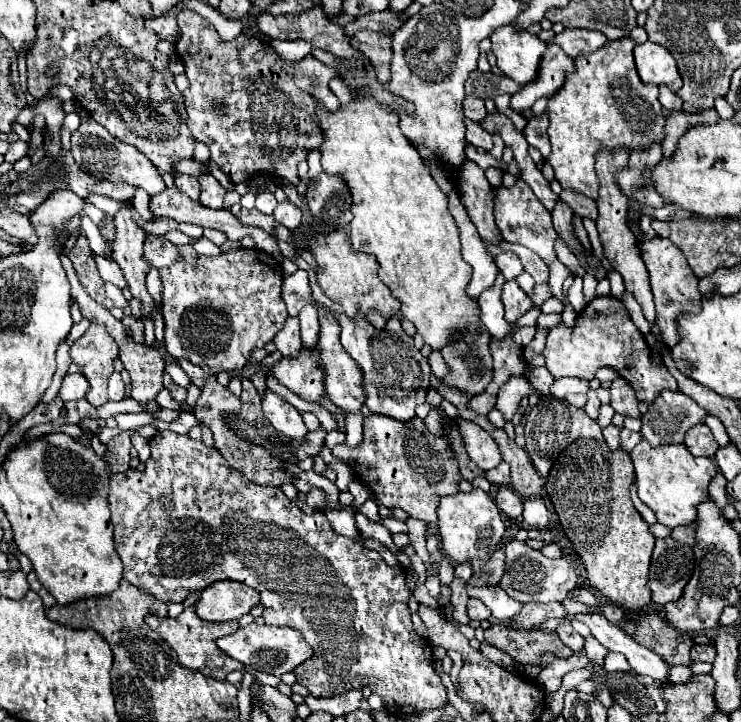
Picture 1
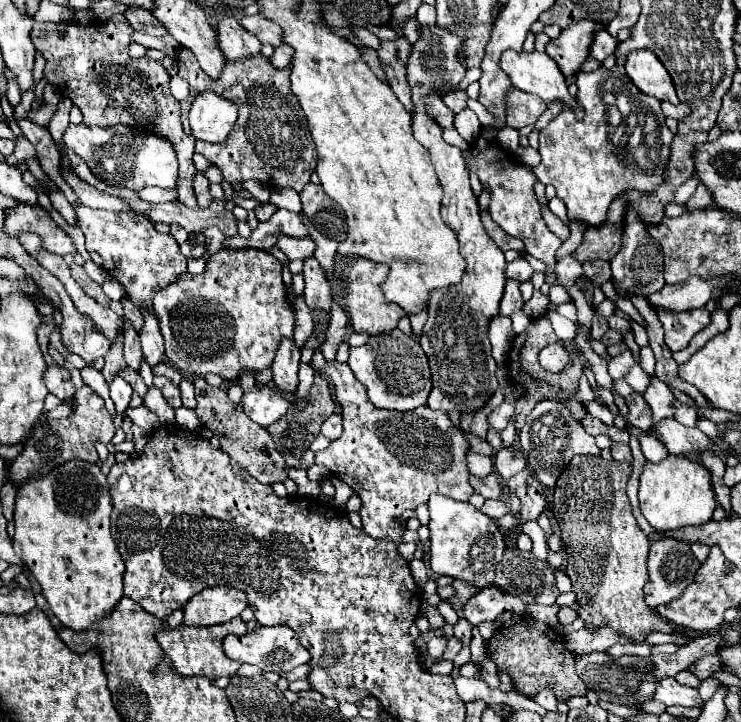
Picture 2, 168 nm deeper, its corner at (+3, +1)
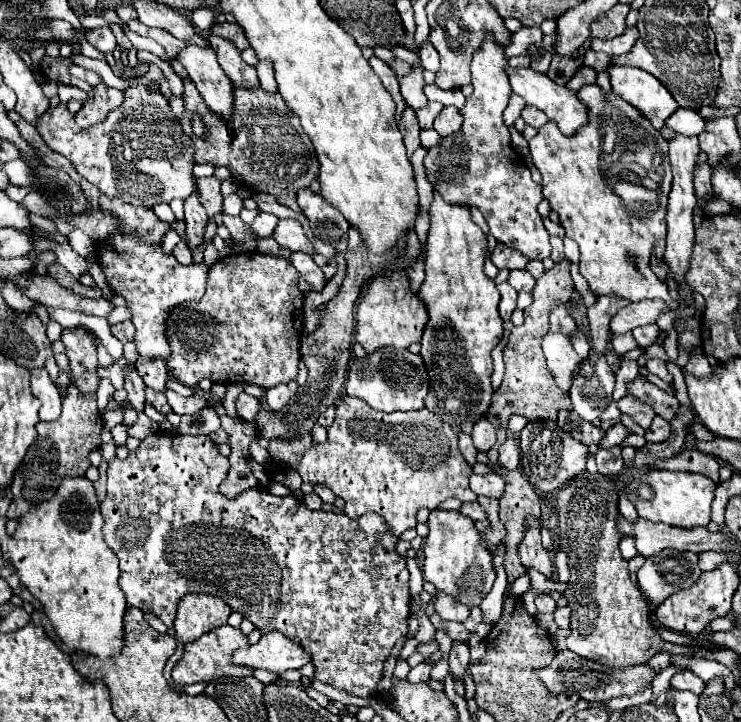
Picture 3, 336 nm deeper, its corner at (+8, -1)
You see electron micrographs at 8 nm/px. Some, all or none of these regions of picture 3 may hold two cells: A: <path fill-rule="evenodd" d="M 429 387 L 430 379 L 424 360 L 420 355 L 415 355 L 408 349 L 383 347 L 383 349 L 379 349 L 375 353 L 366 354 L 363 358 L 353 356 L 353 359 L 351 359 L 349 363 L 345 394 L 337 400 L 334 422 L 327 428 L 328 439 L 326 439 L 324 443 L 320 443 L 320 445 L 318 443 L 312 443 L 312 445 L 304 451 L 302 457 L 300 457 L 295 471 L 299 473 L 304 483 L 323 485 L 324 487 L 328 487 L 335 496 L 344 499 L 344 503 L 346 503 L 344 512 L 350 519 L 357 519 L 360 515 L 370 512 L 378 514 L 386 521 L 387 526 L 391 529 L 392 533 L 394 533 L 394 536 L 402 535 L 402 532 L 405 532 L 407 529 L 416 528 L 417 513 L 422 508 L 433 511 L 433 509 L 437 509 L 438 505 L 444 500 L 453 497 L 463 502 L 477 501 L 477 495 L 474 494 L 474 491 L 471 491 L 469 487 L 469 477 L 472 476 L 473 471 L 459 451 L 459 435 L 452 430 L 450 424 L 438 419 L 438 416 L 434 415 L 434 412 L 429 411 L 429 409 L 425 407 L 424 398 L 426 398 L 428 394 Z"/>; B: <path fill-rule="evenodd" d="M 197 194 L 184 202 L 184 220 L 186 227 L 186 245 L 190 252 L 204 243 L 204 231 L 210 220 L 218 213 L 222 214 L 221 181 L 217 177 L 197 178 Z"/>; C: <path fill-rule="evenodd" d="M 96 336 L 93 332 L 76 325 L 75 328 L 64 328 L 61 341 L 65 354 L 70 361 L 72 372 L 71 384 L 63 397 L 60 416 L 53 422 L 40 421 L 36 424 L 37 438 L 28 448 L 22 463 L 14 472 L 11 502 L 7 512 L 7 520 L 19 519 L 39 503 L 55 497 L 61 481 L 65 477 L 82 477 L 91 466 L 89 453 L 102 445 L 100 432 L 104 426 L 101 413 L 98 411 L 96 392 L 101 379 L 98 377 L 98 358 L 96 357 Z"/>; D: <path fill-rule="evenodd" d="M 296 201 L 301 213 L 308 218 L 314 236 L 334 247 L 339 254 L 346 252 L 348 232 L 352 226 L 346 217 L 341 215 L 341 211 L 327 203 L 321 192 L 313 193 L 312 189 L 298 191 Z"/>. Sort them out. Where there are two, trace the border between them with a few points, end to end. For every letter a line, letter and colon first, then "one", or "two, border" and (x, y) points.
A: two, border (345, 394), (362, 398), (375, 410), (385, 412), (417, 410), (421, 409), (424, 405)
B: two, border (197, 194), (199, 202), (211, 218)
C: two, border (70, 385), (73, 385), (80, 394), (94, 394)
D: one

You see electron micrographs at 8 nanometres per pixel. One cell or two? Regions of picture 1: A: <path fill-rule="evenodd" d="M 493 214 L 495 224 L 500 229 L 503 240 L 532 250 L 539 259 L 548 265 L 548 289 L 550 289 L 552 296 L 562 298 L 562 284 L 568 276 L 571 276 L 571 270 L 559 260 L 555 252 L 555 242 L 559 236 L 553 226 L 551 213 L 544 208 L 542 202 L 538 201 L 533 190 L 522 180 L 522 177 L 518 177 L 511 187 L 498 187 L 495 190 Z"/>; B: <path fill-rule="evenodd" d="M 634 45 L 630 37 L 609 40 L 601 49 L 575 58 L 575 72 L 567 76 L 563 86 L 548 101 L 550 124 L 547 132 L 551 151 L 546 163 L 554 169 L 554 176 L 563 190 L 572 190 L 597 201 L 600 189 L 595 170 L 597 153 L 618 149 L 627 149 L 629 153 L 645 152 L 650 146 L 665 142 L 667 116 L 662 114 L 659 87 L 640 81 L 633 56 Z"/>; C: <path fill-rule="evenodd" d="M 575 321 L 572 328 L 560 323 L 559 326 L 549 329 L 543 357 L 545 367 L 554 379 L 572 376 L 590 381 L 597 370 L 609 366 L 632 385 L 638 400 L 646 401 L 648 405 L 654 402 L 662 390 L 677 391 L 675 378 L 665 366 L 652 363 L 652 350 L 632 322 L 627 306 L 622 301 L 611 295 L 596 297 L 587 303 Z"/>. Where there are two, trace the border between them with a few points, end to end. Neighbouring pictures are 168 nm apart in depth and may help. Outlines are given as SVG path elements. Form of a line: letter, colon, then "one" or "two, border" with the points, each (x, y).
A: one
B: one
C: one

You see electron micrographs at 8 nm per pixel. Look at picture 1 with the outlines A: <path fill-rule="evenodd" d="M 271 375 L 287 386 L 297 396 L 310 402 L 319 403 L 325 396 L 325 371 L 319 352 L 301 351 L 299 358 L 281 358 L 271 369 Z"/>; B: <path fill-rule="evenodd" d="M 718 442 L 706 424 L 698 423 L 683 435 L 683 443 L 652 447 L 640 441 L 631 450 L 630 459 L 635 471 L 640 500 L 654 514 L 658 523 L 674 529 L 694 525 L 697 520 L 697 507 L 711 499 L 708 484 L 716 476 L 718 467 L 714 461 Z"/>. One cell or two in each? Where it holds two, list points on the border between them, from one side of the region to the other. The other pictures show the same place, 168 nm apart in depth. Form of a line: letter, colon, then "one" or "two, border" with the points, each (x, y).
A: one
B: two, border (683, 443), (692, 454), (713, 459)

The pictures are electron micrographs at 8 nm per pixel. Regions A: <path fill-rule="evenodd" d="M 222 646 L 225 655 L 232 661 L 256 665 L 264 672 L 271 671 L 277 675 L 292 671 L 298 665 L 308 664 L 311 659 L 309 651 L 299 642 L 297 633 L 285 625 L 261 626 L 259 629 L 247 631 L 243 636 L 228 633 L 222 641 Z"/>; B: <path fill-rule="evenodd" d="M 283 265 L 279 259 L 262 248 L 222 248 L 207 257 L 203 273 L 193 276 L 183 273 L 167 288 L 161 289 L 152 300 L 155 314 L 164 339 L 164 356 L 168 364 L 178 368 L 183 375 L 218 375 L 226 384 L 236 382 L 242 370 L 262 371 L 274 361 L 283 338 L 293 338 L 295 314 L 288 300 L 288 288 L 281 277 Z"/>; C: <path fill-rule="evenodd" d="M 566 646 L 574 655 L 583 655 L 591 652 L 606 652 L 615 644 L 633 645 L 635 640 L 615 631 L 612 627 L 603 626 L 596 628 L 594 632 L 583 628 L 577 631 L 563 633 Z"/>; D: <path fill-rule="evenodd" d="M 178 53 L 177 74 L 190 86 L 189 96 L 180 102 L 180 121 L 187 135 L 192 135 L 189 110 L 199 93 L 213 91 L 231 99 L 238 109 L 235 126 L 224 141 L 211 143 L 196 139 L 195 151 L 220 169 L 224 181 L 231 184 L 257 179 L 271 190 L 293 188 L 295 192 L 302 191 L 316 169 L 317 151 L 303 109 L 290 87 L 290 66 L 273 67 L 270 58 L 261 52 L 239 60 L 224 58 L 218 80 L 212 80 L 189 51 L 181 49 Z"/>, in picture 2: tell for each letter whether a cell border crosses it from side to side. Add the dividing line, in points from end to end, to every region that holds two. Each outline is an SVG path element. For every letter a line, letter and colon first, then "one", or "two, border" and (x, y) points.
A: one
B: one
C: one
D: one

